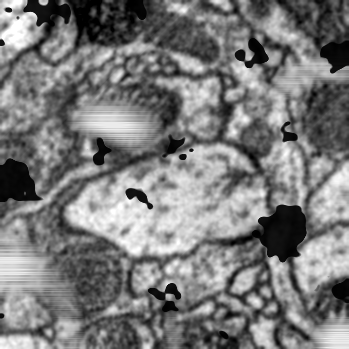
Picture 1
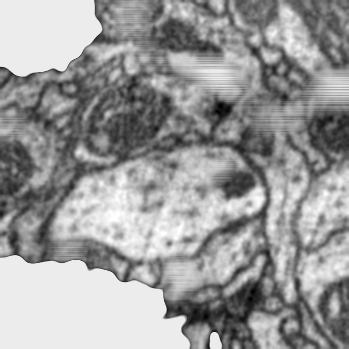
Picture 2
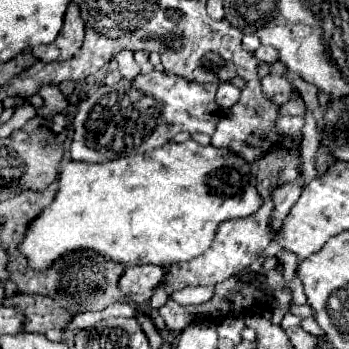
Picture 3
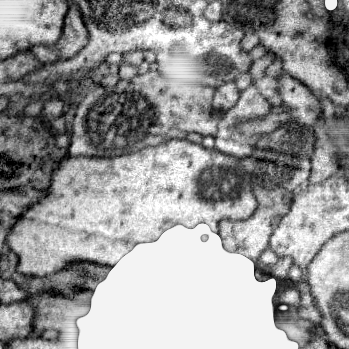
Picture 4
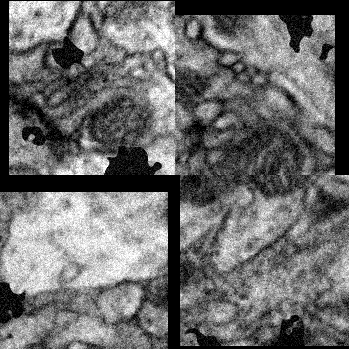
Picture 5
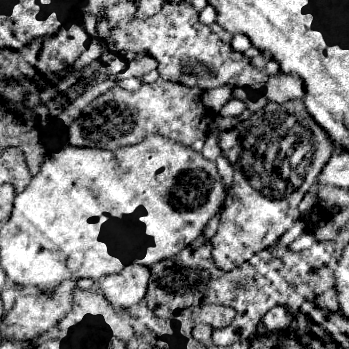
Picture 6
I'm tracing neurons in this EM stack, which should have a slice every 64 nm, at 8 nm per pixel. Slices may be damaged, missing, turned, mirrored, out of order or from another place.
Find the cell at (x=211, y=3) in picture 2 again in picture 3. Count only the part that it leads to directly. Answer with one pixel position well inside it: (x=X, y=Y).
(x=215, y=11)

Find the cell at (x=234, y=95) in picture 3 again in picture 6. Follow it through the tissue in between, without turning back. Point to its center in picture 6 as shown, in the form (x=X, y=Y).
(x=214, y=99)

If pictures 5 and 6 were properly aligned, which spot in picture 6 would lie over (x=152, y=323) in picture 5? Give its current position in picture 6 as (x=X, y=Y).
(x=159, y=306)

